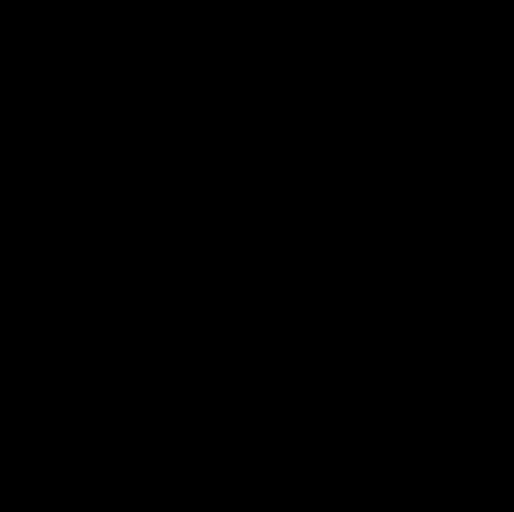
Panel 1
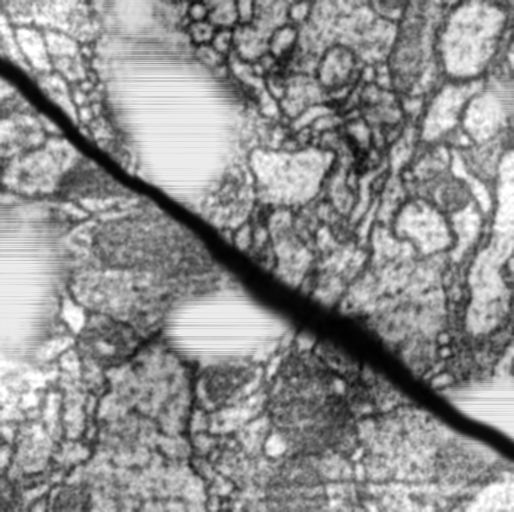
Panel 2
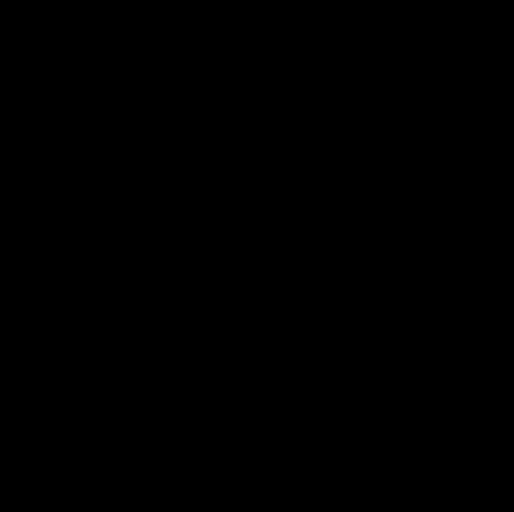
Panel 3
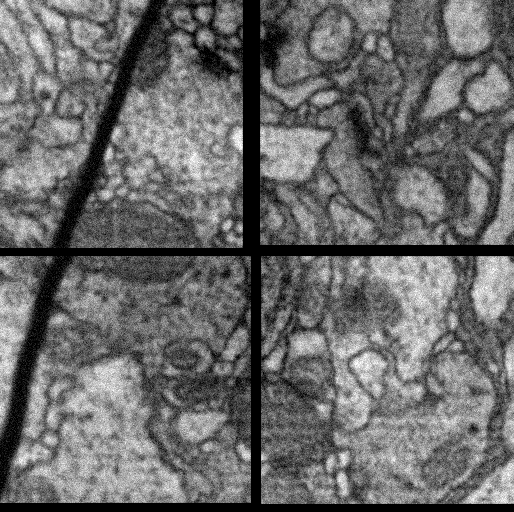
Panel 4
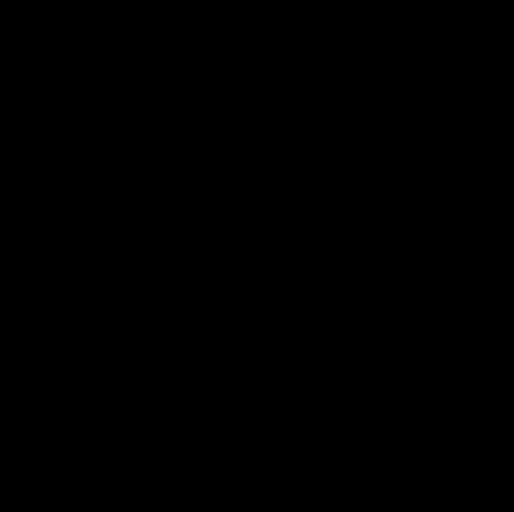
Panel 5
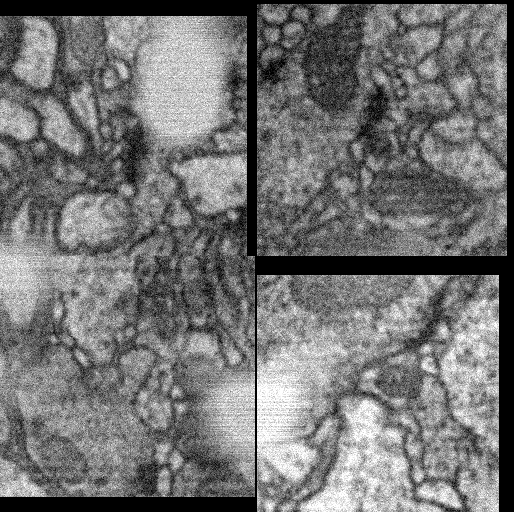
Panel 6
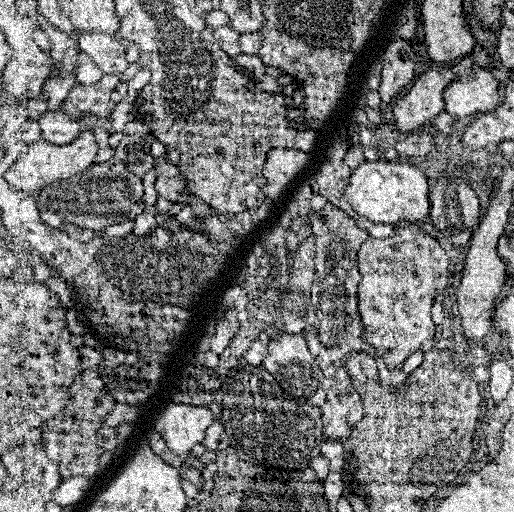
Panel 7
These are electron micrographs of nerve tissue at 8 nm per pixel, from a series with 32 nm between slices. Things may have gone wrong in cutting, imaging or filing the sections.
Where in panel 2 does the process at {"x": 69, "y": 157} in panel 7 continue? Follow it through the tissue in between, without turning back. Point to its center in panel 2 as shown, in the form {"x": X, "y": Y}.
{"x": 42, "y": 174}

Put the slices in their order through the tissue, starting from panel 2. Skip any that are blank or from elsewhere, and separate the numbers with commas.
2, 4, 6, 7

